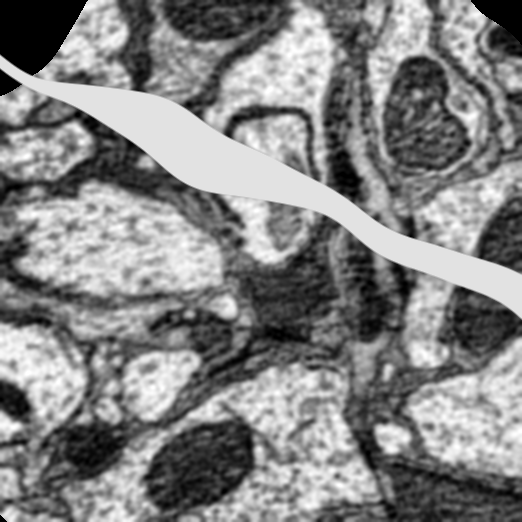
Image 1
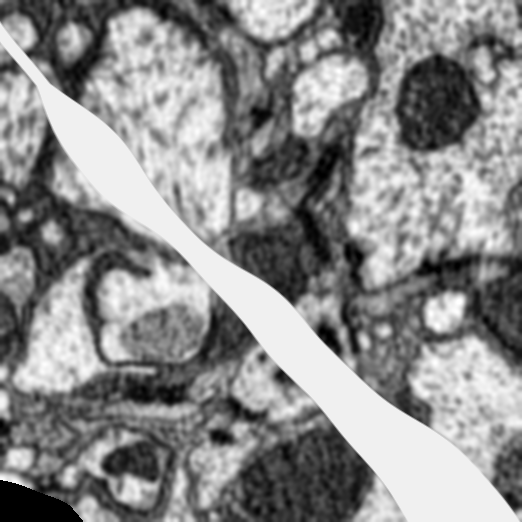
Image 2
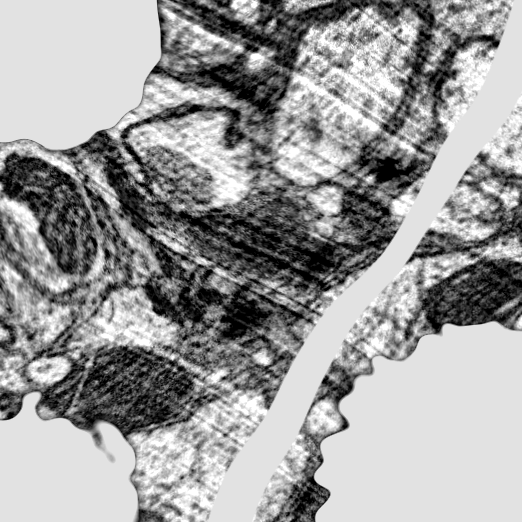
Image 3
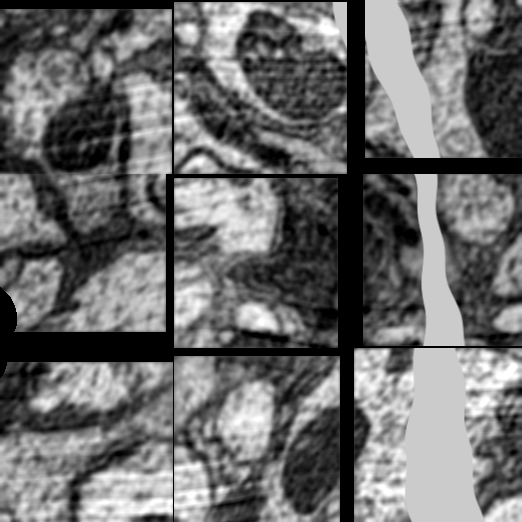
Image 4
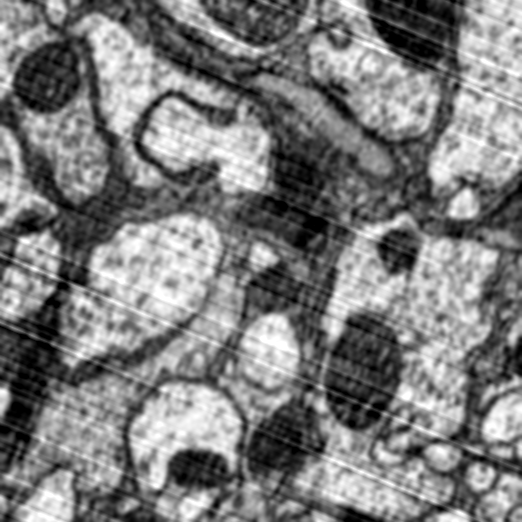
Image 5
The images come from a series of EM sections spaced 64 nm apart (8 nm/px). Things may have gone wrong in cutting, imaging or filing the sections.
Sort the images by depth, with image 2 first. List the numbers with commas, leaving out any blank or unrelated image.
2, 3, 1, 4, 5

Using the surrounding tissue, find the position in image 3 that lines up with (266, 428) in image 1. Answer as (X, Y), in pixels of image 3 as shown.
(411, 322)

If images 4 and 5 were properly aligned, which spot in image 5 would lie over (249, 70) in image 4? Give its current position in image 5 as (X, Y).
(204, 0)

